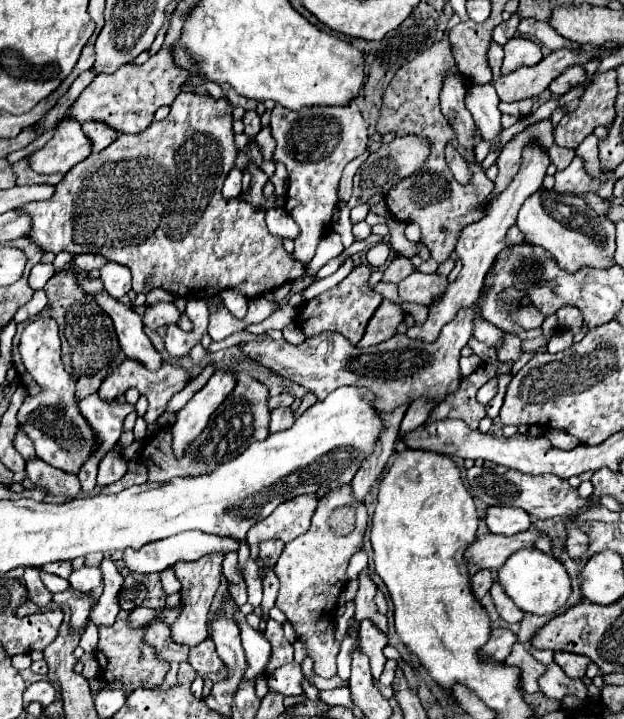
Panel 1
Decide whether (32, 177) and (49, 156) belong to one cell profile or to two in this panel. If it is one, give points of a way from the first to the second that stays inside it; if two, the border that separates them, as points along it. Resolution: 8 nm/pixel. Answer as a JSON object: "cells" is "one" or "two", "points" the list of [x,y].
{"cells":"two","points":[[29,157],[31,168],[35,172],[44,175],[58,173],[64,175]]}

